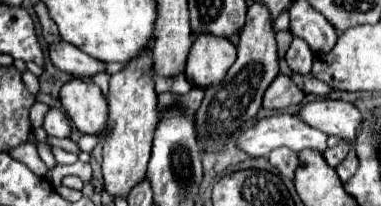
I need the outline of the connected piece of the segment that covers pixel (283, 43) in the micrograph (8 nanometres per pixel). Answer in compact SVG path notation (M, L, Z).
M286 29L286 31L278 31L276 33L276 41L278 41L278 55L280 57L284 57L284 53L286 53L286 49L290 47L290 41L294 39L294 35Z

